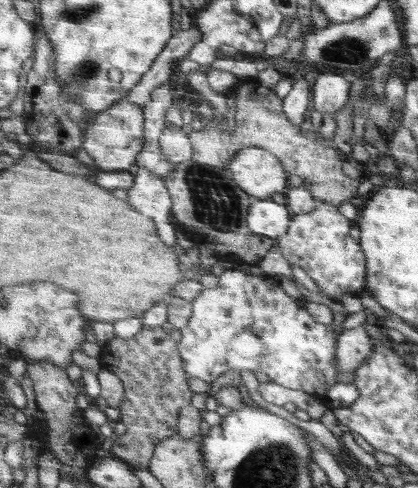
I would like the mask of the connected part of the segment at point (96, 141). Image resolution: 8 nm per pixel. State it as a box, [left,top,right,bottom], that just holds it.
[83,99,146,171]

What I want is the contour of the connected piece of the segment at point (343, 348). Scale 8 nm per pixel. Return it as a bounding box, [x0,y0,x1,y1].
[335,325,372,372]

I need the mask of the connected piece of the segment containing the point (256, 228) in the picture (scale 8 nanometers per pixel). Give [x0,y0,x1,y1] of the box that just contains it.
[248,199,290,239]

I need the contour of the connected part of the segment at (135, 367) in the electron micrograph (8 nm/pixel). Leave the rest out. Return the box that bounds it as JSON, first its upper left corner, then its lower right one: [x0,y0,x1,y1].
[100,322,194,469]

